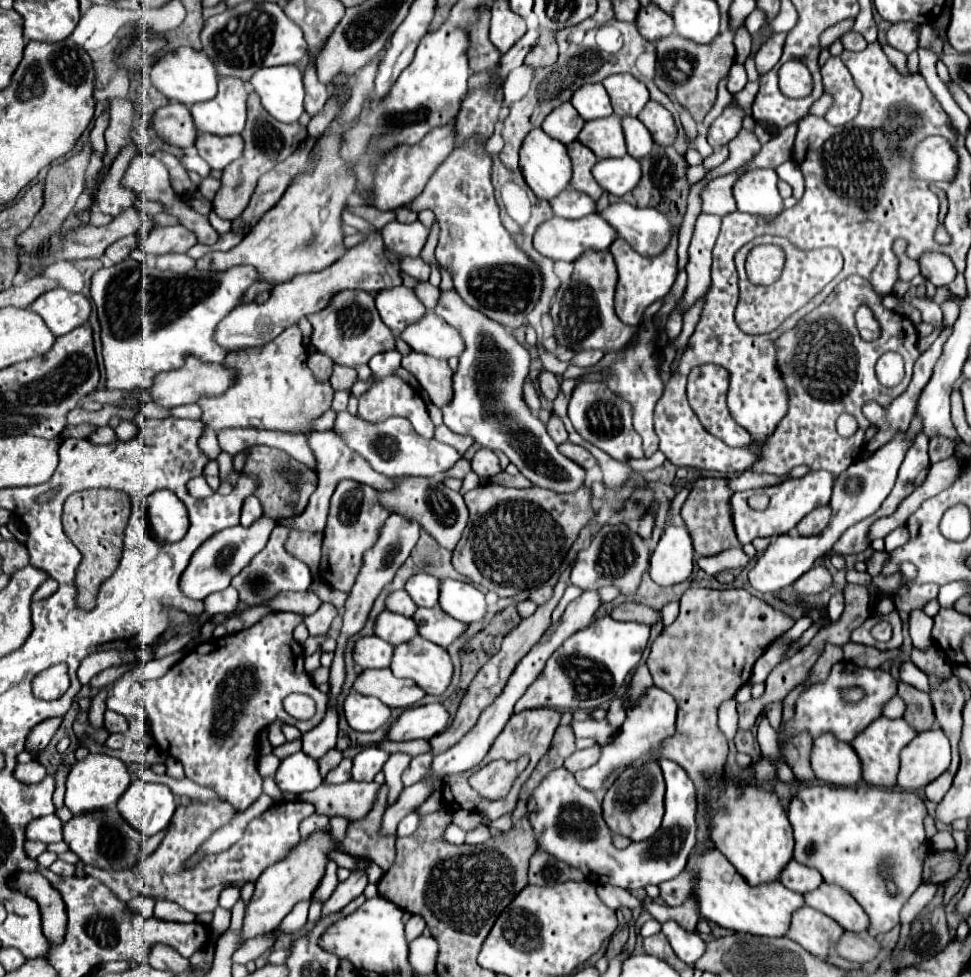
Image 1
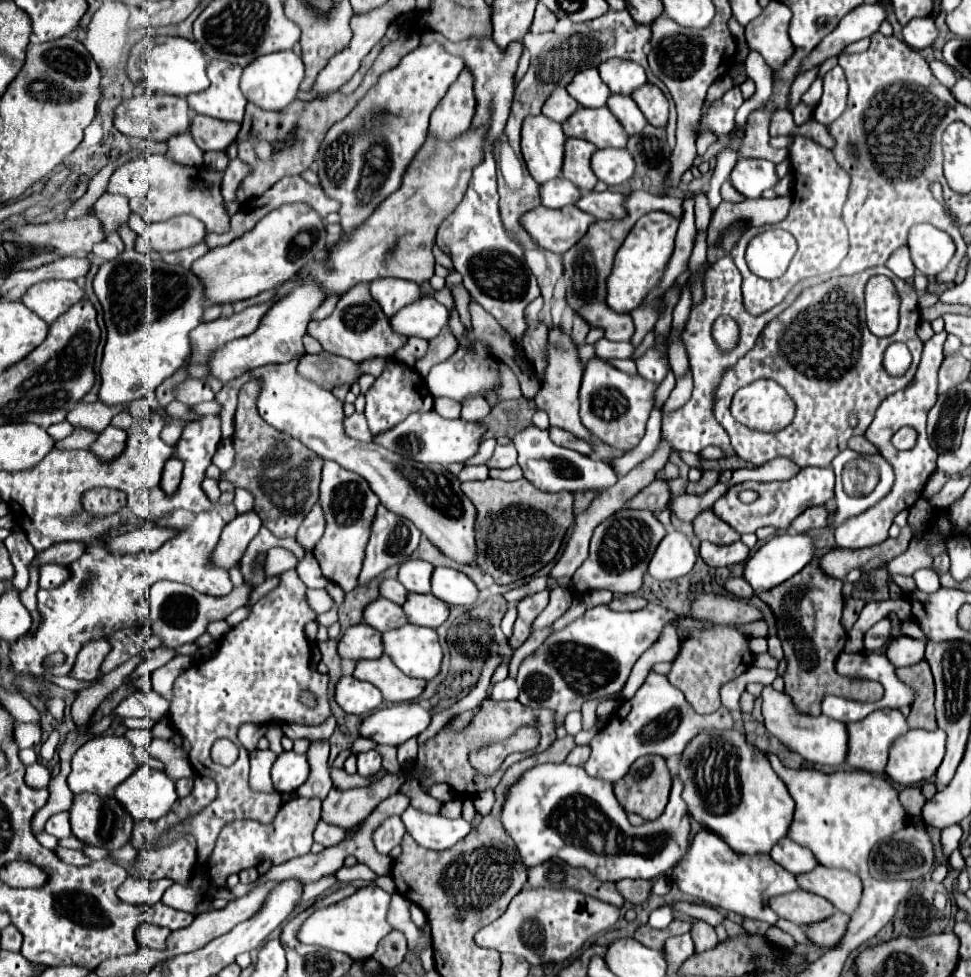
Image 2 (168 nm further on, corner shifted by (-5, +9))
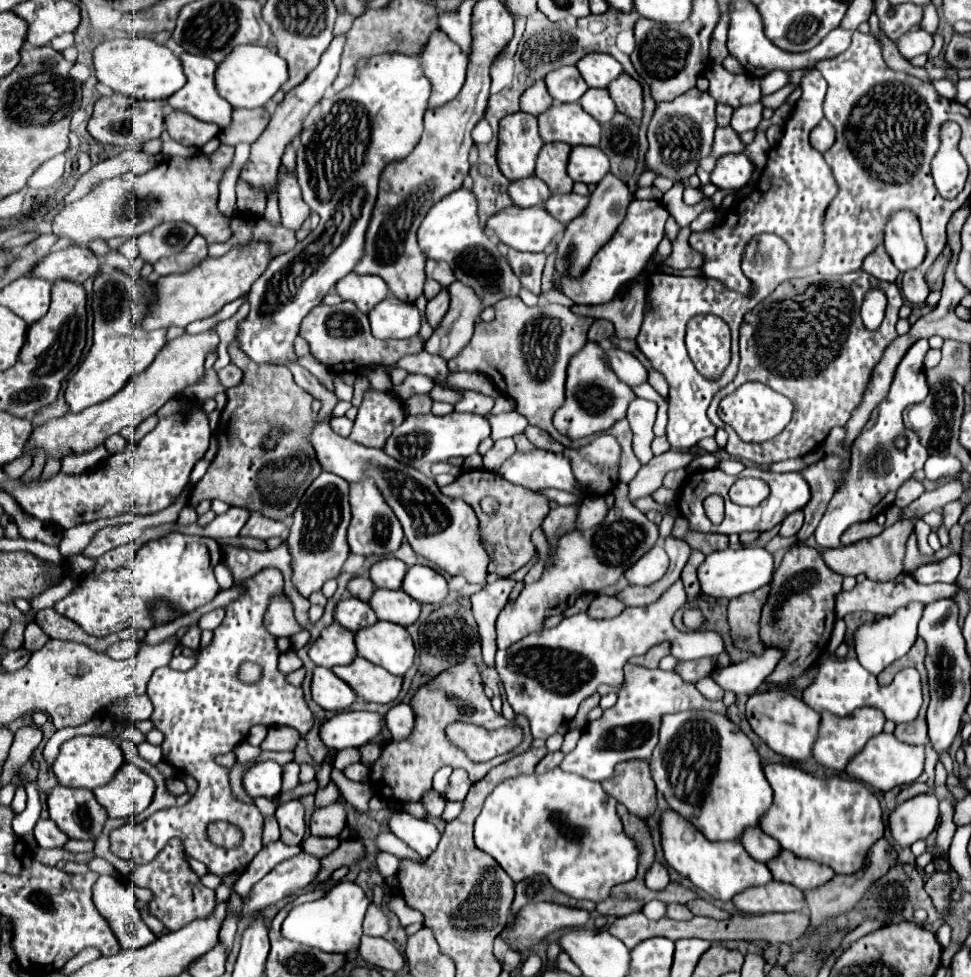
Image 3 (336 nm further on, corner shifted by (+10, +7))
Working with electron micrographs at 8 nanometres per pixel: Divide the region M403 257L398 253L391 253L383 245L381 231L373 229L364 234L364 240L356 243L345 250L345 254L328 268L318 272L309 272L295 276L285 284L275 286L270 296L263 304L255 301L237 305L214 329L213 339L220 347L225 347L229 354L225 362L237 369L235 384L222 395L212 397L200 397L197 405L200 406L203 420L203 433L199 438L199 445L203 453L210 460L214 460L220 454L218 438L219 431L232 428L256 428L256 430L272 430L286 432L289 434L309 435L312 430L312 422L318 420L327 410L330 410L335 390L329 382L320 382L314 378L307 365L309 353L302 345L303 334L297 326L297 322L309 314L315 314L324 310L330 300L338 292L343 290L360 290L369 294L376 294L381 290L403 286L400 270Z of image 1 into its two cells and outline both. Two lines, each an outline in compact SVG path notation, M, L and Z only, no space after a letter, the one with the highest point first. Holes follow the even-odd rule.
M373 229L364 234L364 240L345 250L345 254L328 268L295 276L285 284L275 286L263 304L255 301L237 305L214 329L213 339L220 347L232 352L236 349L266 345L290 326L297 325L303 317L324 310L330 300L343 290L360 290L376 294L381 290L403 286L400 270L403 257L391 253L383 245L381 231Z
M297 325L290 326L266 345L255 348L236 349L226 355L225 362L237 369L235 384L222 395L200 397L197 405L200 406L203 420L203 433L199 438L199 445L203 453L210 460L220 454L218 438L219 431L232 428L256 428L256 430L272 430L289 434L309 435L312 422L318 420L327 410L330 410L335 390L329 382L320 382L314 378L307 365L309 353L302 345L303 334Z

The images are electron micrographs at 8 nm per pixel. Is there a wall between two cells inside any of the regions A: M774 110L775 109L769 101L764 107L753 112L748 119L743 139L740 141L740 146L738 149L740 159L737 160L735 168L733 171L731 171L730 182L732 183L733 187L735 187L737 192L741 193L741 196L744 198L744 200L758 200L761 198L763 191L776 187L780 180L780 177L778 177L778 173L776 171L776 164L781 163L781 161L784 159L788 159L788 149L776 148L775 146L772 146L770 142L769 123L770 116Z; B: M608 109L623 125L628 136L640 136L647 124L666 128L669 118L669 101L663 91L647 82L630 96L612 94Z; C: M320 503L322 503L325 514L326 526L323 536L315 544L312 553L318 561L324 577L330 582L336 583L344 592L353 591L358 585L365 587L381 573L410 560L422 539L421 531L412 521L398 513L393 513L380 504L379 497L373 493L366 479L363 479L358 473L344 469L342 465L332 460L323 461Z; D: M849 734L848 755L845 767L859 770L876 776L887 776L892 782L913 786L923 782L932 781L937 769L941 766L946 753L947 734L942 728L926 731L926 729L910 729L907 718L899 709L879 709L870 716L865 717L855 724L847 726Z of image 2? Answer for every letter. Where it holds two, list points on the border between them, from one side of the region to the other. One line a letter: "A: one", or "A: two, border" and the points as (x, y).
A: two, border (740, 157), (765, 158), (776, 163)
B: two, border (630, 95), (639, 109), (648, 123)
C: two, border (379, 503), (370, 526), (369, 538), (365, 545), (364, 556), (357, 577), (358, 584)
D: two, border (910, 729), (893, 743), (885, 765), (885, 774)

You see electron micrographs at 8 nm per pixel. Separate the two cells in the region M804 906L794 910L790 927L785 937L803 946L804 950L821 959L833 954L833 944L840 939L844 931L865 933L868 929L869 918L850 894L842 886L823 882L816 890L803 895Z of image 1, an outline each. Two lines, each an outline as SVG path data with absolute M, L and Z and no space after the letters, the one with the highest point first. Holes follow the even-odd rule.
M823 882L816 890L803 895L803 898L806 906L823 912L842 926L844 931L865 933L868 929L868 915L842 886Z
M810 906L794 910L785 937L803 946L804 950L821 959L833 954L833 944L844 929L832 918Z

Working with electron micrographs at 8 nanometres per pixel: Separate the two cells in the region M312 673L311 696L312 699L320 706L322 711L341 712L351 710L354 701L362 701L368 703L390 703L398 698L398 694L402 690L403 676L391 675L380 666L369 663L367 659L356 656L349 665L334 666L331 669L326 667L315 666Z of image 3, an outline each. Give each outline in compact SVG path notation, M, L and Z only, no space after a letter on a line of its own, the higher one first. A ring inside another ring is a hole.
M356 656L349 665L331 667L331 671L352 688L358 701L364 699L365 704L390 703L402 690L403 676L391 675L360 656Z
M315 666L312 673L311 696L322 711L341 712L351 710L354 701L358 703L356 693L343 679L337 677L331 669Z

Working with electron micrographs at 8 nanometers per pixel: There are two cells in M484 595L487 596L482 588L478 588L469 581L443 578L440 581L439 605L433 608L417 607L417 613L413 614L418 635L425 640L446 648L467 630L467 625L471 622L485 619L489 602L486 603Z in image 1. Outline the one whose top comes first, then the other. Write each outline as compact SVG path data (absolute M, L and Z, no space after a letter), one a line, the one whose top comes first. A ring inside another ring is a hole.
M443 578L440 581L439 605L451 618L469 625L471 622L483 621L489 602L486 603L482 588L469 583Z
M440 605L433 608L417 607L413 620L421 638L444 648L456 641L467 630L467 624L451 618Z

